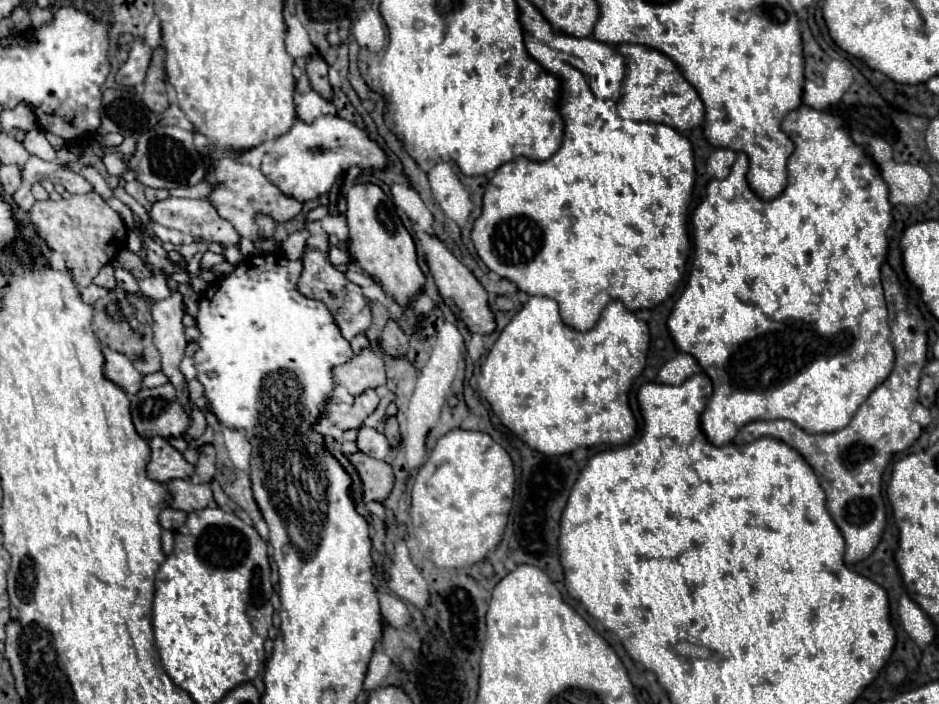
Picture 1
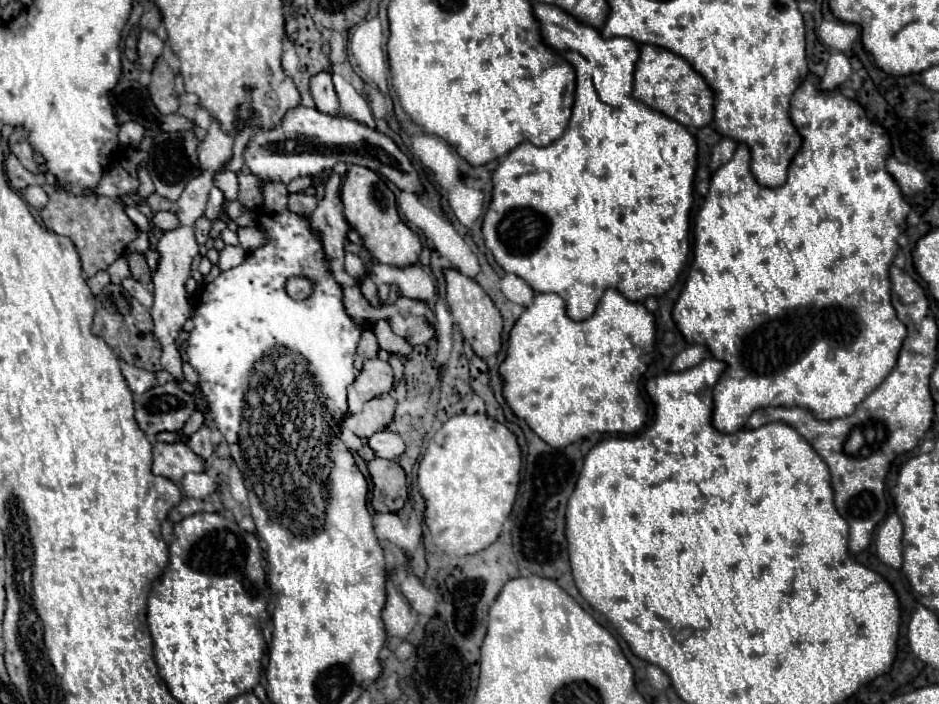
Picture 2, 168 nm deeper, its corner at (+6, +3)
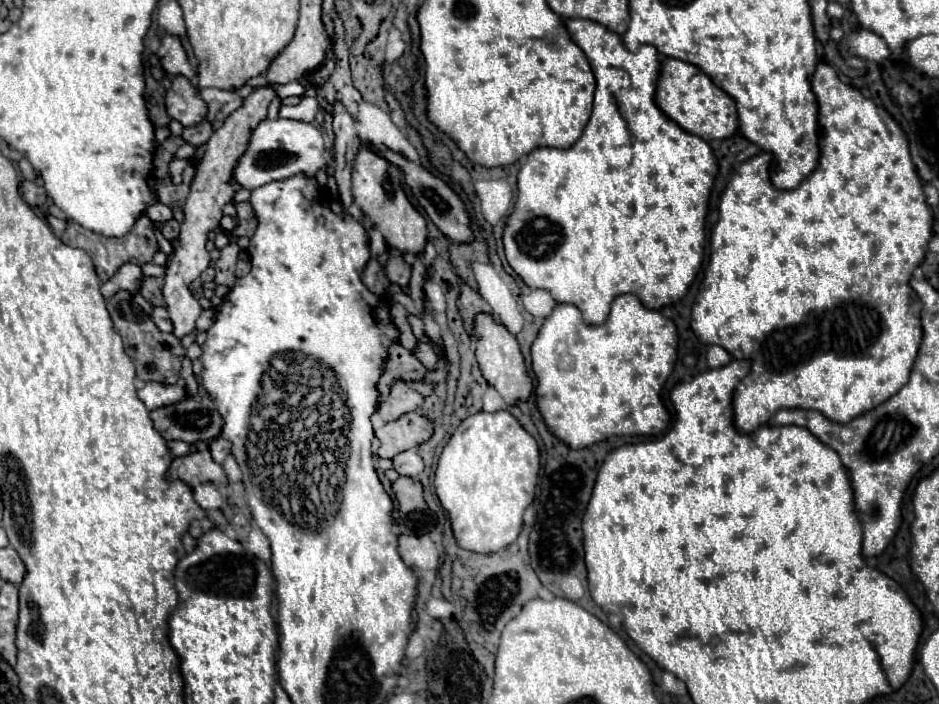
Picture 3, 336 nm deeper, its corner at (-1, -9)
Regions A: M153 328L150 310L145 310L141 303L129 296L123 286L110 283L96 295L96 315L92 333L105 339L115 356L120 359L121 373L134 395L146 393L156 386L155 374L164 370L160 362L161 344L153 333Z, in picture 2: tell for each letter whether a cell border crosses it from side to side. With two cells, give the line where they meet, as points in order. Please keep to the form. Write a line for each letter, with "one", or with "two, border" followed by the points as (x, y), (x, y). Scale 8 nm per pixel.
A: two, border (120, 360), (138, 366), (155, 373)

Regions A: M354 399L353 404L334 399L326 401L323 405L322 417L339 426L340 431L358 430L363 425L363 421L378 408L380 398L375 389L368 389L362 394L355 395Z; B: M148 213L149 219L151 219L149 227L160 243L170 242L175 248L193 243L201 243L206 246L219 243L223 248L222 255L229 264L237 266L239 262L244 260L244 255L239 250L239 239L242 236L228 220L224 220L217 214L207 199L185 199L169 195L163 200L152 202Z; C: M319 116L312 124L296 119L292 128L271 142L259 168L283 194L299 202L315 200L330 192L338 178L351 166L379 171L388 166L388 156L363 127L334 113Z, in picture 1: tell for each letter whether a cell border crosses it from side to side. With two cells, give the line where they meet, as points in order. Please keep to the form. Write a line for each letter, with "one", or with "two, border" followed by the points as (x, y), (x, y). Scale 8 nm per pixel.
A: one
B: one
C: one

